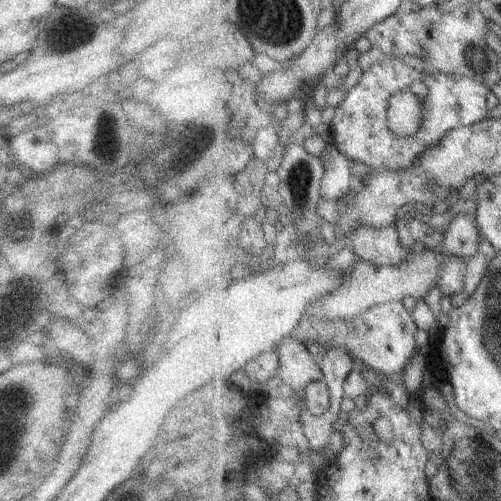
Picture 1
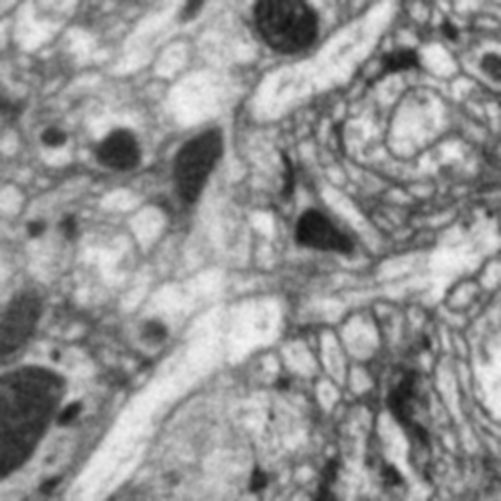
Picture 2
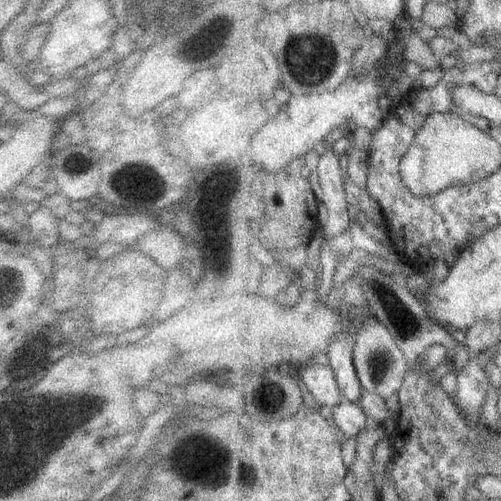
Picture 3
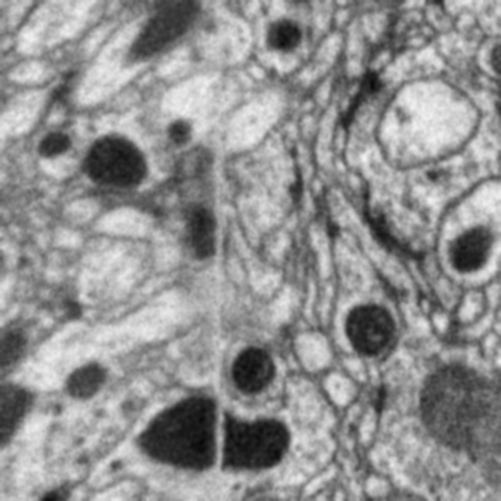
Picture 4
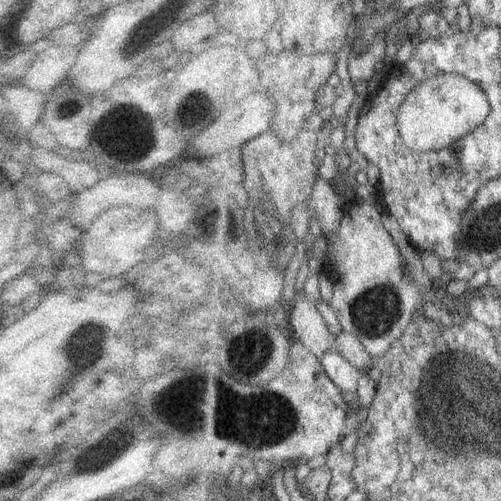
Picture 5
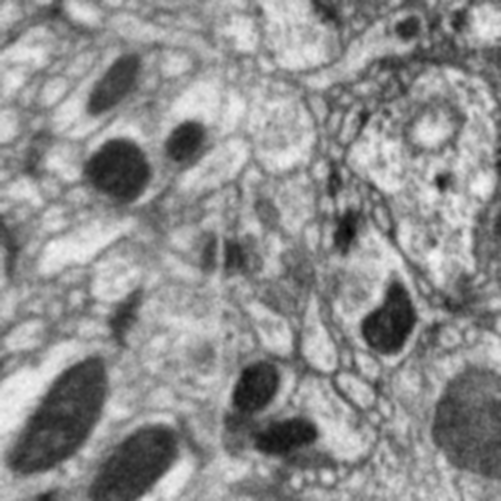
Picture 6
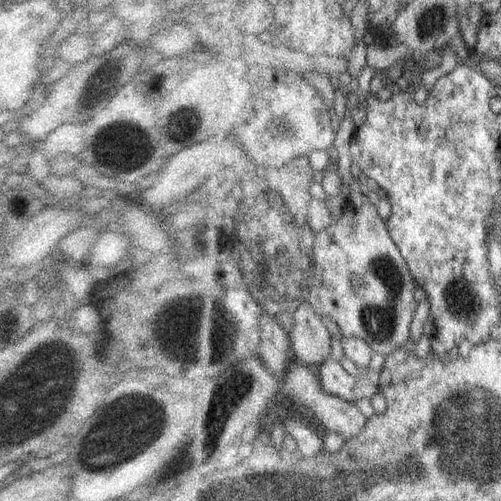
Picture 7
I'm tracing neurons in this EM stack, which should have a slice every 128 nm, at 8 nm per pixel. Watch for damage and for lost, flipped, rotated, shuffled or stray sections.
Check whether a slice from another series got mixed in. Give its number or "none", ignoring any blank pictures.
none

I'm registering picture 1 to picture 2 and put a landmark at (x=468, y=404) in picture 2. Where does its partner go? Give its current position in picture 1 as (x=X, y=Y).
(x=466, y=398)

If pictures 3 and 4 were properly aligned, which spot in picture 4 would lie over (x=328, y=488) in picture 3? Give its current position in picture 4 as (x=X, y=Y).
(x=313, y=457)

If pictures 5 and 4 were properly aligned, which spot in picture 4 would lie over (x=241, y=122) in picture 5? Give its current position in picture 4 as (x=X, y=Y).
(x=232, y=147)

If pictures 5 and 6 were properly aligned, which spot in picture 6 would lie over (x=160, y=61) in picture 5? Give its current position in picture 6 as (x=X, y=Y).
(x=147, y=91)

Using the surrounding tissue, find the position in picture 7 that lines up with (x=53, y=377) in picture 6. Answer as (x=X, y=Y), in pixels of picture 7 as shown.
(x=39, y=346)

